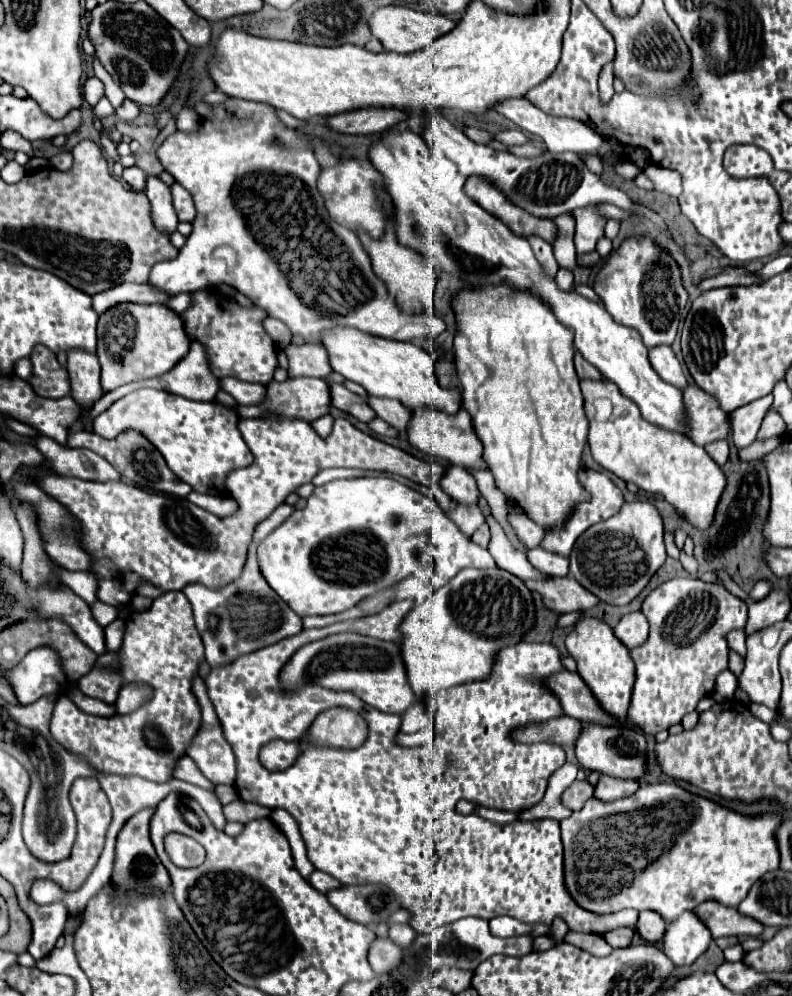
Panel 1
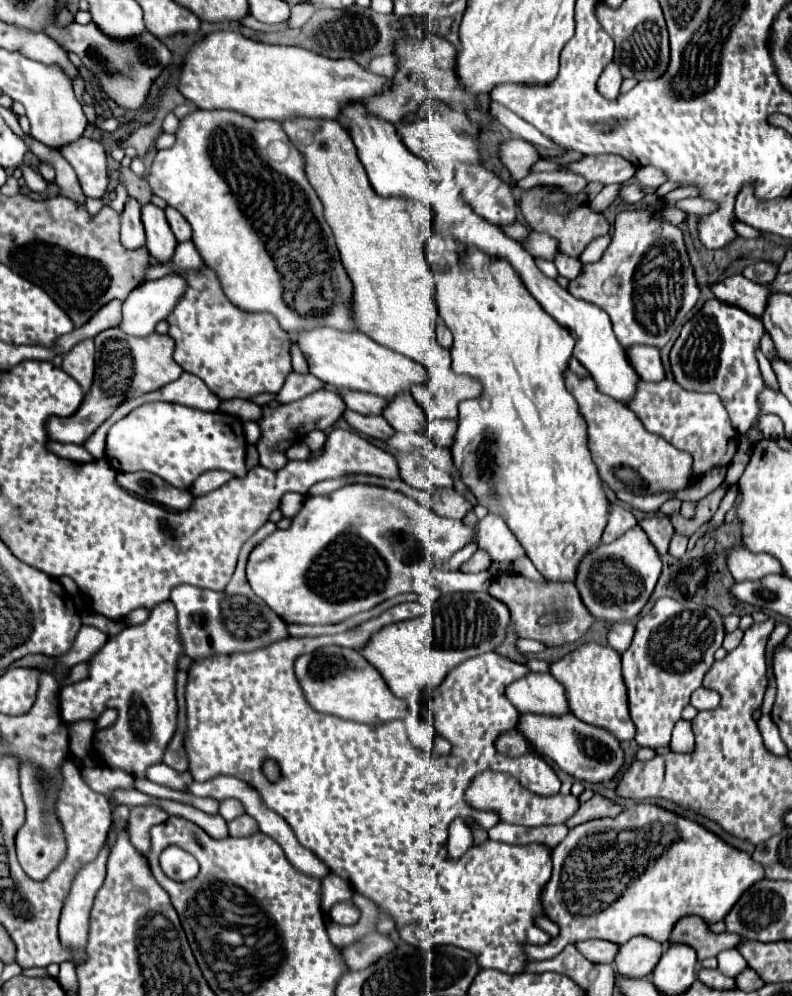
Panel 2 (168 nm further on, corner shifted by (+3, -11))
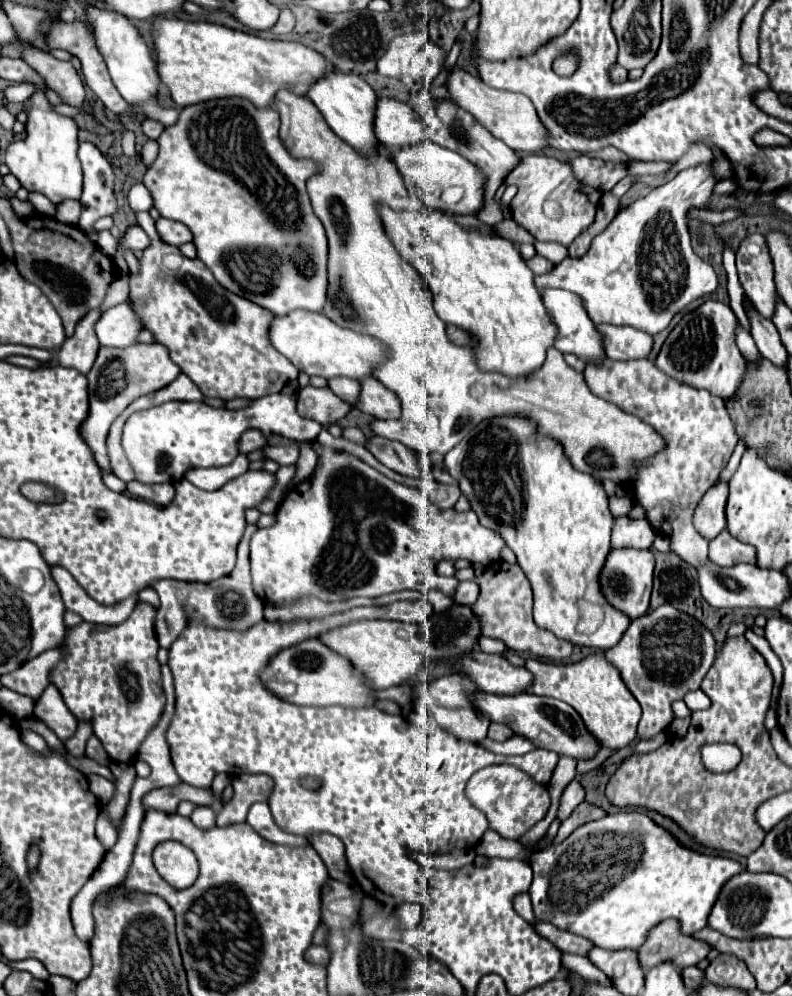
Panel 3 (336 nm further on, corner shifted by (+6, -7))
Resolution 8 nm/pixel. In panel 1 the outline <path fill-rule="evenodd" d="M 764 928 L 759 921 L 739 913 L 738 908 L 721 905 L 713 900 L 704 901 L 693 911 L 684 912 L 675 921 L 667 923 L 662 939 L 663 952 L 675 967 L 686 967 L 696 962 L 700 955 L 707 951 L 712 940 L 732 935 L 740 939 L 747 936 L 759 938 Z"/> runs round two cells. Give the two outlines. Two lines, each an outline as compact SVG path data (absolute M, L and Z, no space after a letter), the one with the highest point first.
M713 900L697 905L693 913L706 925L712 940L732 935L740 939L747 936L759 938L765 928L759 921L739 913L738 908L721 905Z
M693 911L682 913L675 921L667 923L663 935L663 952L675 967L690 966L707 951L712 936L706 925Z

